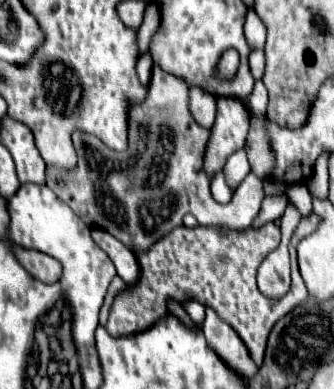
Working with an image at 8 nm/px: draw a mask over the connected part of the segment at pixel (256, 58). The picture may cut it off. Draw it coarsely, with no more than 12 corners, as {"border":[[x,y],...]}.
{"border":[[252,50],[248,64],[256,80],[264,74],[264,52]]}

